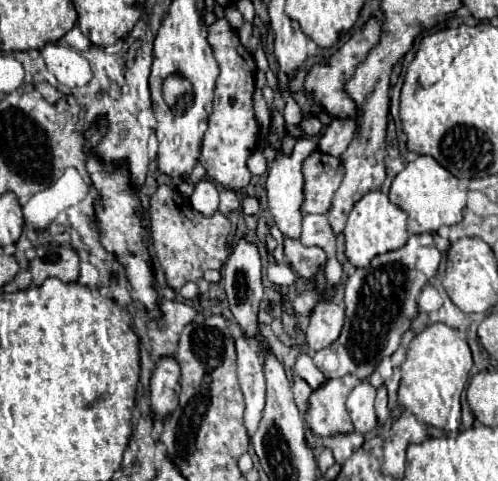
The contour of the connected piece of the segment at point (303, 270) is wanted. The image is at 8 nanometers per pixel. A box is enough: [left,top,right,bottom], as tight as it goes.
[283,238,327,278]

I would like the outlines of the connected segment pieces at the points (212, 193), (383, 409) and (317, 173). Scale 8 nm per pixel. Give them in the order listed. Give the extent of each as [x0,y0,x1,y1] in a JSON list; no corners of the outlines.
[[191,180,219,216],[375,386,389,426],[303,150,343,214]]

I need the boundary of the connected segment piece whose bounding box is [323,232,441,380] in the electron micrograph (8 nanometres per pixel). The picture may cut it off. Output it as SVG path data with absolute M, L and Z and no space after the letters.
M425 232L411 236L399 250L375 256L369 268L359 268L349 276L345 284L345 326L339 340L327 350L329 360L337 364L337 372L323 372L325 378L341 378L353 372L355 378L365 380L385 356L393 354L393 346L397 350L405 330L397 326L401 318L399 308L415 308L417 290L435 276L439 262L441 252L435 246L433 232Z

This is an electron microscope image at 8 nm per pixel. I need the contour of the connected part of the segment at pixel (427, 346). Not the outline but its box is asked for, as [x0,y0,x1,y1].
[399,324,473,432]

